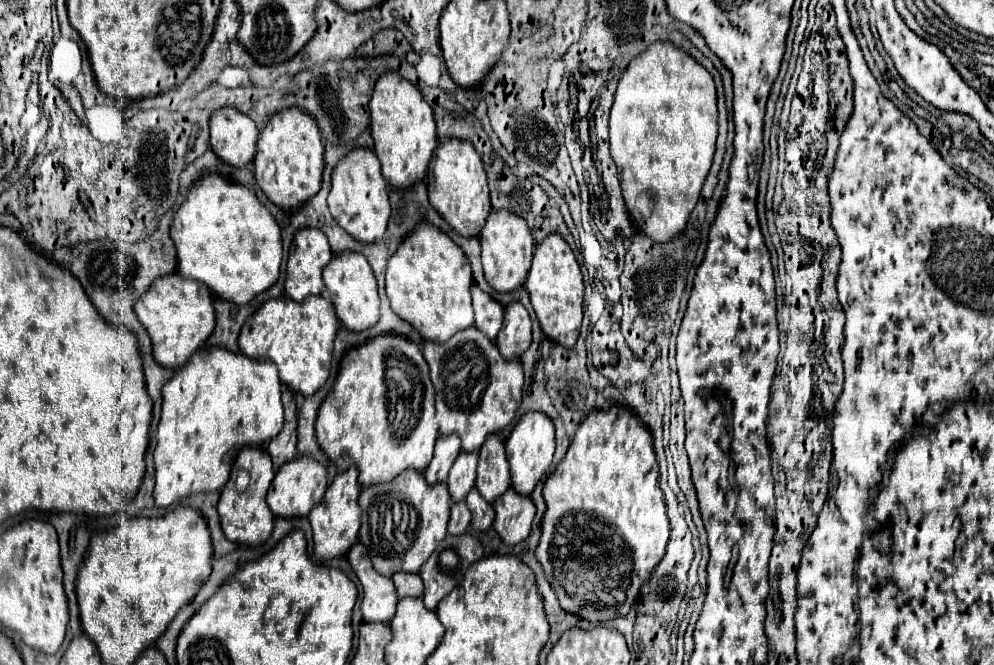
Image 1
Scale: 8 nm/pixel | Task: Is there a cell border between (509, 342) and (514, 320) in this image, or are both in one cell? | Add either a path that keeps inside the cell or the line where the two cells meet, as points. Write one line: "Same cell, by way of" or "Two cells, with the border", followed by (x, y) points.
Same cell, by way of (511, 331)

